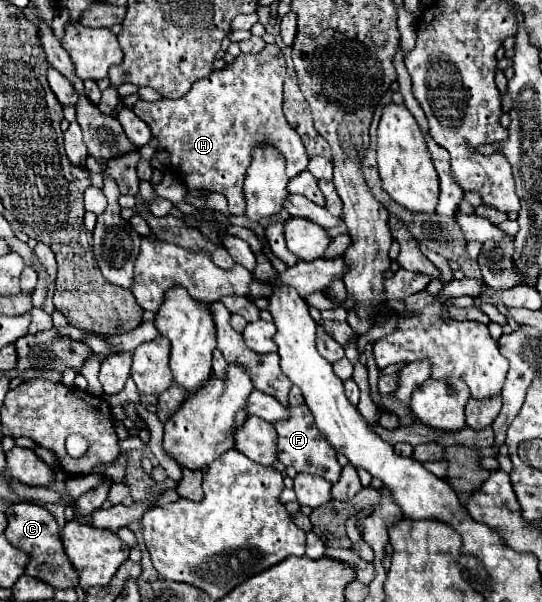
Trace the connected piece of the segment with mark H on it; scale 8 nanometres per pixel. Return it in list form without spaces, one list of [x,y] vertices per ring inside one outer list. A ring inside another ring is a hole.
[[[268,44],[260,54],[256,56],[240,54],[224,70],[214,70],[214,74],[200,78],[198,82],[194,82],[192,90],[178,100],[166,100],[166,98],[158,102],[138,100],[132,106],[132,110],[138,118],[142,118],[148,124],[152,136],[160,140],[160,146],[170,152],[174,174],[178,174],[182,182],[188,184],[190,190],[212,190],[224,194],[228,198],[232,215],[241,216],[245,214],[246,207],[243,191],[244,176],[250,166],[254,146],[264,142],[276,146],[286,158],[286,170],[290,178],[298,176],[308,166],[308,154],[304,150],[304,144],[284,118],[282,108],[284,78],[286,78],[286,60],[276,44]]]

